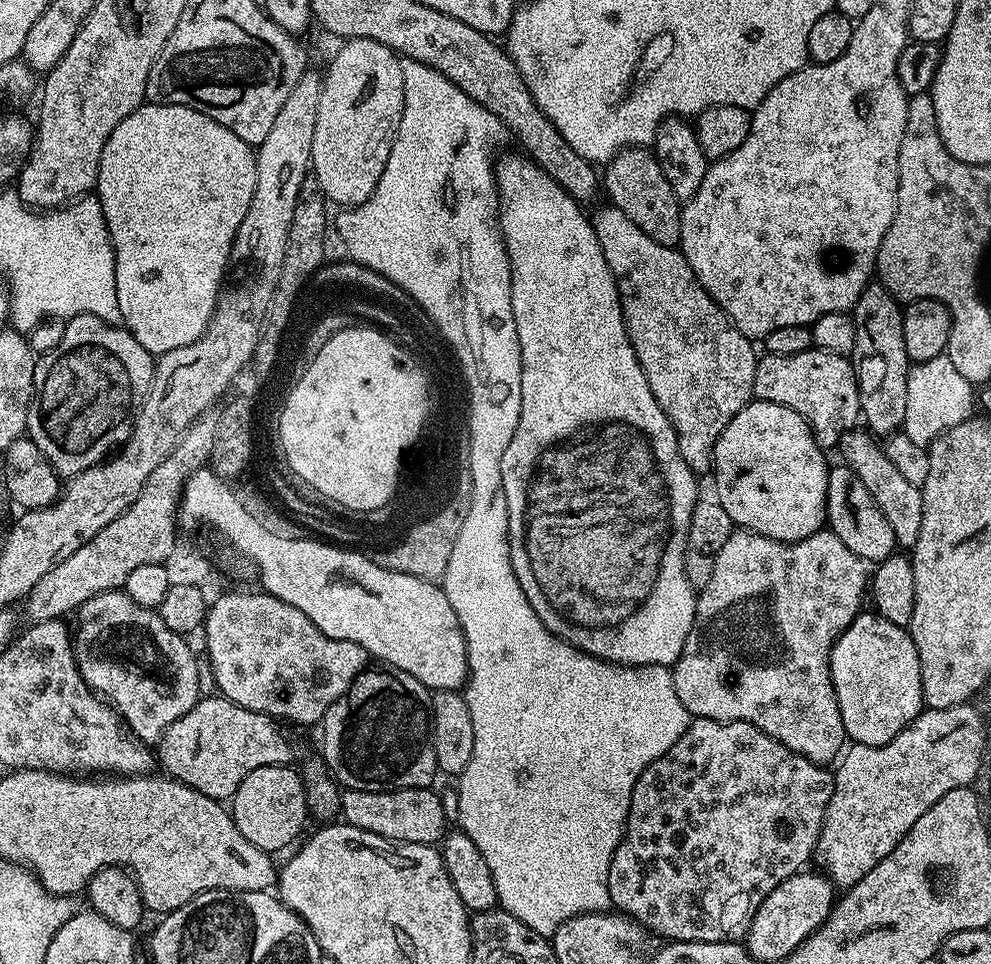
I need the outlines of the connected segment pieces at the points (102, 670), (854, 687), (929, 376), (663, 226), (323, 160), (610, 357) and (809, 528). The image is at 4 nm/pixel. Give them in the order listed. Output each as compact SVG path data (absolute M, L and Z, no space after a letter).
M123 590L103 592L80 605L75 613L74 651L76 668L93 692L99 694L116 709L116 713L128 723L129 730L145 744L155 745L162 738L170 722L178 722L190 706L201 699L200 668L196 656L183 635L166 626L155 608L138 606Z
M875 610L861 611L860 615L852 619L850 626L846 626L844 633L834 642L828 659L828 669L838 710L842 714L844 735L852 744L882 746L890 742L907 724L911 724L925 707L918 650L914 646L912 635L907 627L882 618Z
M948 355L930 358L930 362L912 364L908 369L908 385L906 386L906 418L904 433L917 446L927 447L944 432L949 432L964 420L973 415L972 392L974 385L954 367Z
M644 146L621 150L603 169L602 188L605 193L608 191L614 207L622 210L646 238L654 238L654 242L667 248L679 245L682 204L676 199L674 190L670 190L670 182L666 182L666 174L662 174L662 166L658 166L655 151Z
M345 39L336 57L328 64L320 86L318 114L314 122L311 175L316 176L326 201L340 204L341 209L357 208L374 194L382 170L386 170L386 158L390 158L390 146L396 137L398 122L404 109L404 69L401 57L384 44L367 39Z
M523 155L502 156L494 164L496 191L500 193L500 229L504 235L508 261L512 263L512 309L522 354L522 410L514 438L510 438L510 446L506 446L502 454L502 490L508 511L510 562L518 584L522 586L530 606L534 606L534 614L538 614L546 630L553 632L559 640L565 640L578 650L599 660L610 660L613 664L671 666L682 654L682 646L686 646L686 638L696 617L698 592L686 578L686 550L690 522L698 499L698 476L690 470L686 458L682 458L674 426L670 418L666 418L662 406L658 406L658 398L654 398L650 382L646 382L638 354L634 354L634 346L626 334L616 279L610 266L606 266L606 254L602 254L591 219L587 215L584 217L585 209L571 194L562 190L562 186L558 186L546 170L539 168L535 160Z
M753 399L745 408L738 410L738 414L734 414L734 418L730 418L730 422L722 430L722 434L716 443L714 458L712 459L712 472L714 477L716 476L715 499L720 501L722 510L726 510L726 514L730 514L732 523L737 529L757 532L771 540L780 540L783 544L793 544L802 538L810 538L810 534L819 532L825 527L828 518L828 511L826 510L826 482L828 481L830 464L829 461L824 461L824 456L826 456L825 449L821 448L820 443L812 437L812 429L809 428L806 421L802 418L802 414L798 414L786 406L778 406L778 402Z

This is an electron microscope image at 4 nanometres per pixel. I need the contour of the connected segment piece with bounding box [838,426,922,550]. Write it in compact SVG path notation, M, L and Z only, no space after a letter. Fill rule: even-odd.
M857 426L843 436L838 445L838 452L844 455L841 456L843 463L847 464L850 470L854 470L854 474L858 474L858 478L862 478L866 490L870 490L870 498L874 498L874 502L878 506L878 510L882 510L886 522L890 522L890 530L894 532L897 545L904 550L912 549L918 542L918 530L922 530L921 485L906 482L906 478L902 478L902 473L895 468L894 462L890 462L890 458L886 458L881 441L863 427Z

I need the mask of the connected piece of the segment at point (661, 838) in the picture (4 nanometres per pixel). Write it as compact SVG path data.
M693 719L682 738L662 754L638 778L632 791L632 801L628 811L628 822L624 826L624 836L614 850L614 858L608 871L608 889L615 911L630 916L643 924L649 933L664 936L665 941L697 940L698 942L722 942L740 938L747 933L752 915L762 906L764 899L786 878L796 875L805 867L807 860L813 859L816 843L822 830L826 806L832 797L834 776L823 764L812 764L802 754L794 754L782 746L770 734L758 730L750 722L741 720L702 720Z

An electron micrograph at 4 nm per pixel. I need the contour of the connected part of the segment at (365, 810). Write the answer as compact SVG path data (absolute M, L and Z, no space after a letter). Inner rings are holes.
M349 788L340 793L340 812L349 824L401 844L439 845L446 835L444 804L427 788L395 788L392 792L363 792Z

